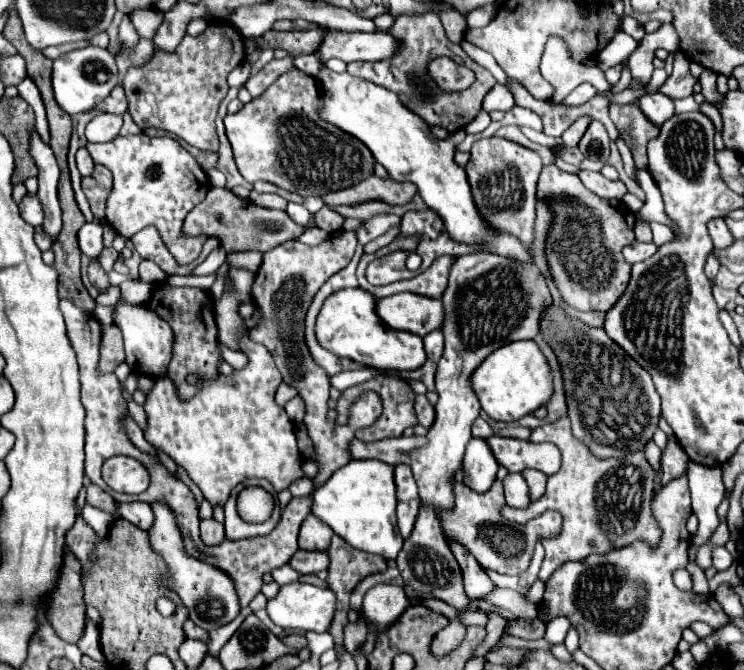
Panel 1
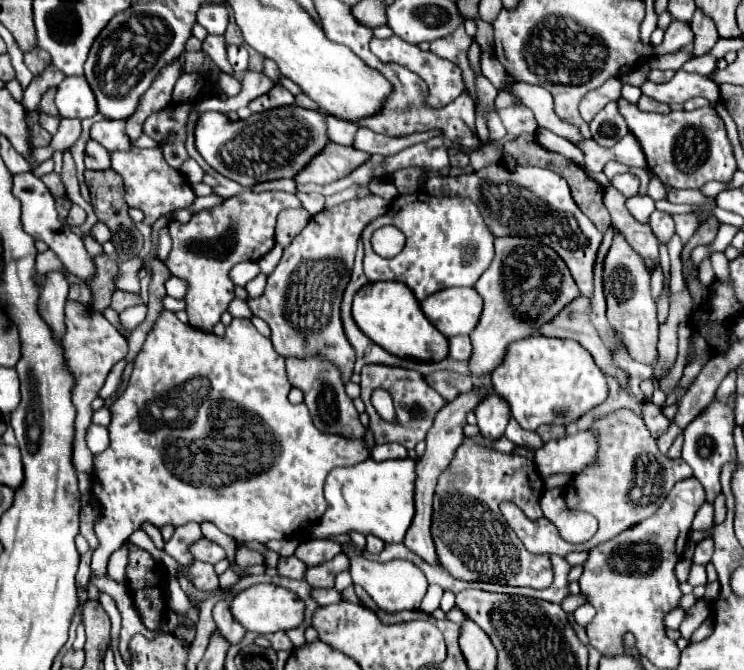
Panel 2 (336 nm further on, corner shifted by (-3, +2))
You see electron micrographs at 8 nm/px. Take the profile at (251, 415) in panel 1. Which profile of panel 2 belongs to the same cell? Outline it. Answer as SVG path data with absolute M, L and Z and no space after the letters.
M162 310L158 320L154 322L152 330L148 332L148 338L146 338L140 354L134 360L134 370L132 370L132 376L130 376L126 390L110 406L110 412L112 412L112 422L108 426L110 446L104 452L96 454L96 458L94 458L94 484L96 486L92 486L92 496L100 504L100 516L96 520L96 534L100 538L100 550L94 550L94 554L92 554L92 570L96 574L104 574L110 554L114 550L118 550L128 540L128 536L134 530L138 530L140 524L146 520L158 528L162 528L164 524L182 526L188 522L200 524L204 520L210 520L224 534L228 534L240 542L256 540L262 544L266 544L268 540L290 538L298 530L304 530L306 526L318 522L322 518L322 514L326 512L326 506L328 506L324 500L324 494L322 494L324 480L326 480L328 472L332 468L338 468L338 466L354 466L354 464L370 458L370 454L364 446L364 440L346 440L338 434L320 432L314 426L312 416L304 404L294 406L288 402L288 392L290 392L290 382L286 378L286 360L280 354L276 354L270 338L264 338L254 328L254 324L250 320L234 318L230 322L230 326L226 326L226 334L220 338L212 332L202 332L202 330L196 330L188 324L182 324L174 312Z

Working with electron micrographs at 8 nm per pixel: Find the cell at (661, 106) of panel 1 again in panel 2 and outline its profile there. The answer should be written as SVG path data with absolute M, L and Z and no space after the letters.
M678 70L676 76L666 84L644 82L640 90L642 94L664 104L682 104L694 96L704 96L712 104L716 104L716 100L720 98L720 88L712 80L700 74L688 74L684 70Z

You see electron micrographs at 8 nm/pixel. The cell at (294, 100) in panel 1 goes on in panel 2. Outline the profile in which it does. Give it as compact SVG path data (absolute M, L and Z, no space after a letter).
M280 106L236 122L222 112L204 112L196 124L196 148L202 158L216 172L246 188L268 180L294 180L296 174L328 146L328 142L324 114L300 106Z

